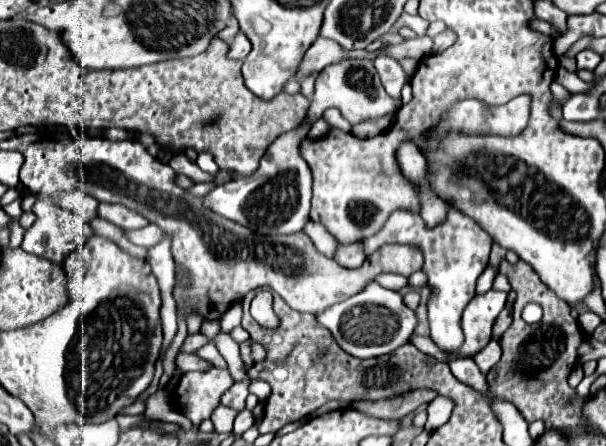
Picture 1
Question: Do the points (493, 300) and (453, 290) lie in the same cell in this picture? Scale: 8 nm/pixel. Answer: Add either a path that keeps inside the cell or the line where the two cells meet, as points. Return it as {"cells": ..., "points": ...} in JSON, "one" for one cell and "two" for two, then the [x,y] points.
{"cells":"two","points":[[442,349],[456,350],[461,346],[462,341],[464,341],[464,334],[461,328],[462,313],[467,304],[476,295]]}

